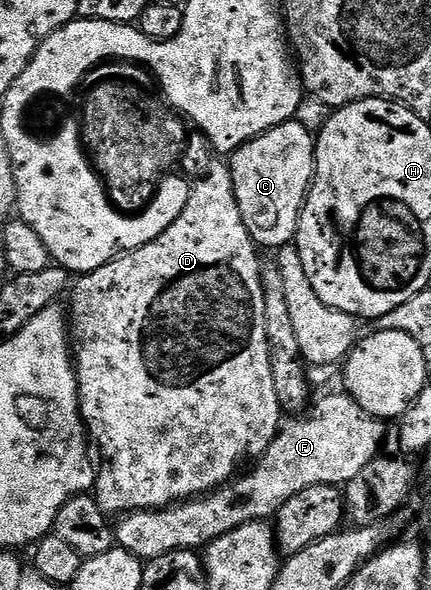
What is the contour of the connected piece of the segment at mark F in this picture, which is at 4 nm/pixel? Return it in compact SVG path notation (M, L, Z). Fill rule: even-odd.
M346 392L331 393L323 397L319 402L312 404L302 415L292 416L282 422L279 434L269 443L262 457L254 462L255 470L236 476L225 485L211 490L210 493L178 502L167 506L166 509L138 509L136 513L124 513L114 522L115 540L118 548L137 555L144 562L157 559L166 553L181 551L182 549L202 550L212 545L221 535L229 535L237 527L241 527L250 521L267 521L274 518L280 507L293 499L297 491L305 491L305 487L317 487L318 485L346 485L365 463L369 463L377 456L385 445L385 438L389 432L388 426L380 418L369 415Z

